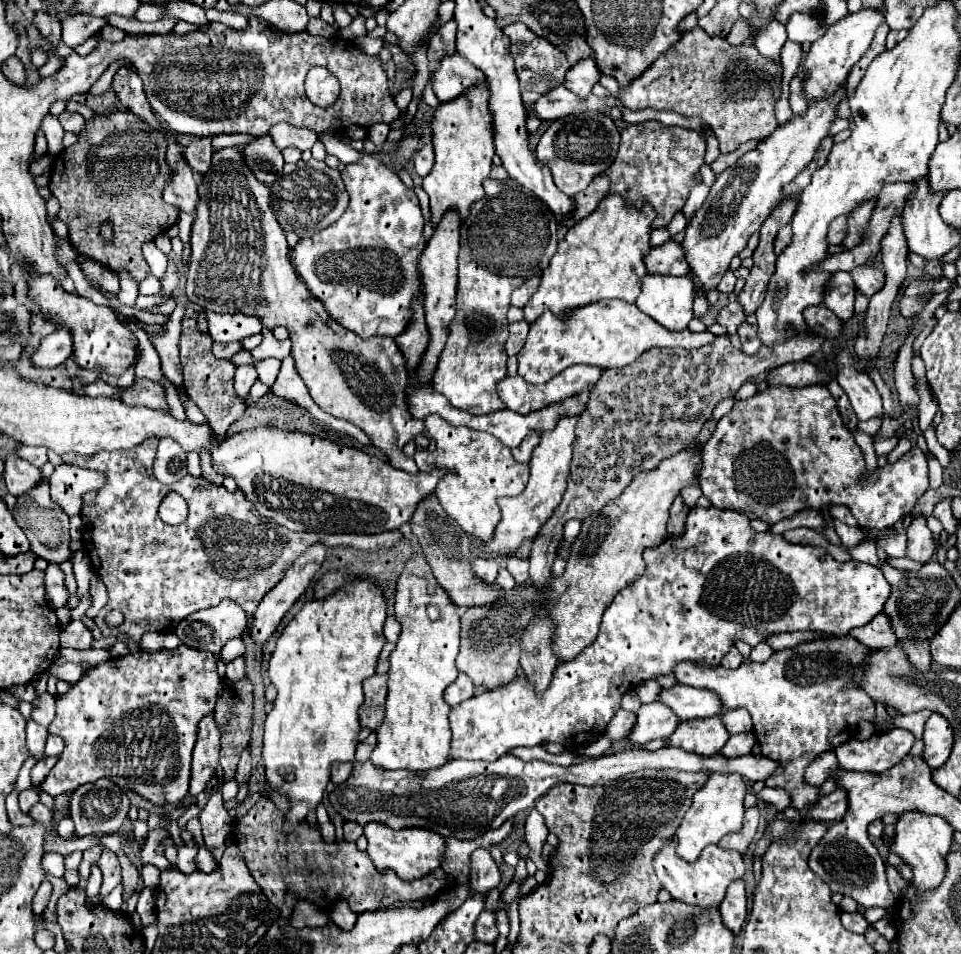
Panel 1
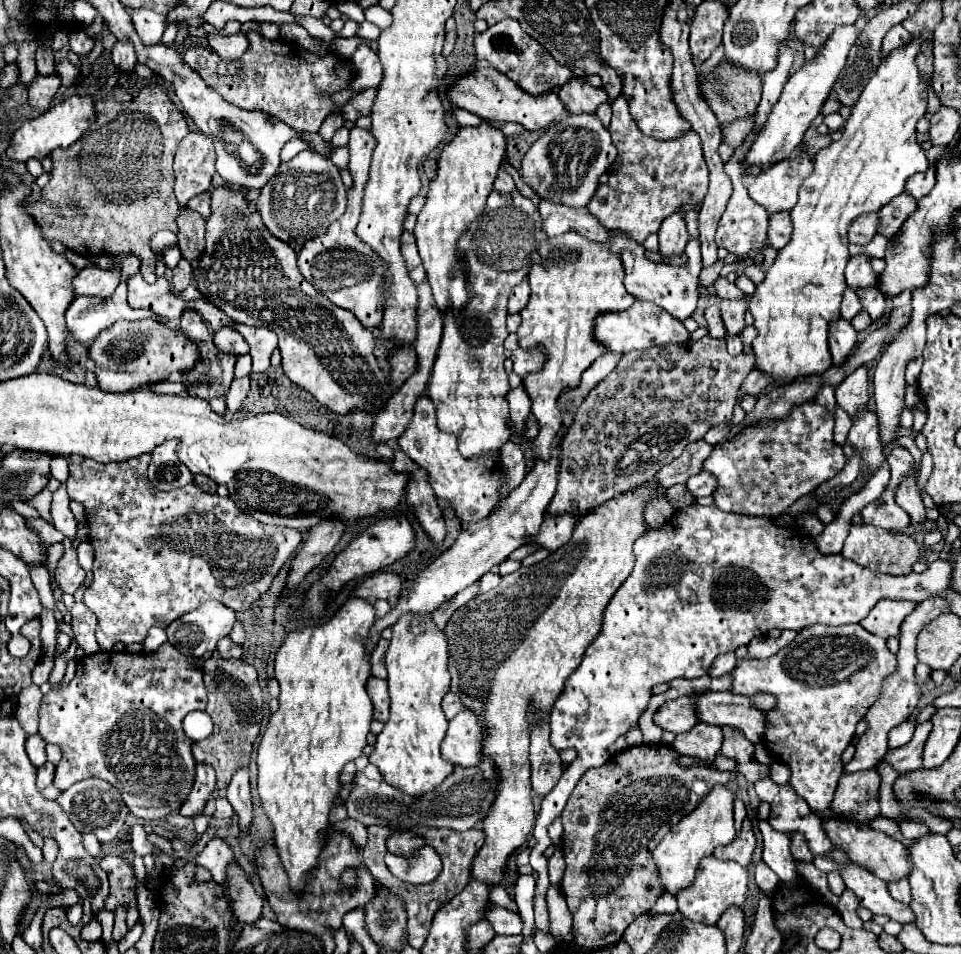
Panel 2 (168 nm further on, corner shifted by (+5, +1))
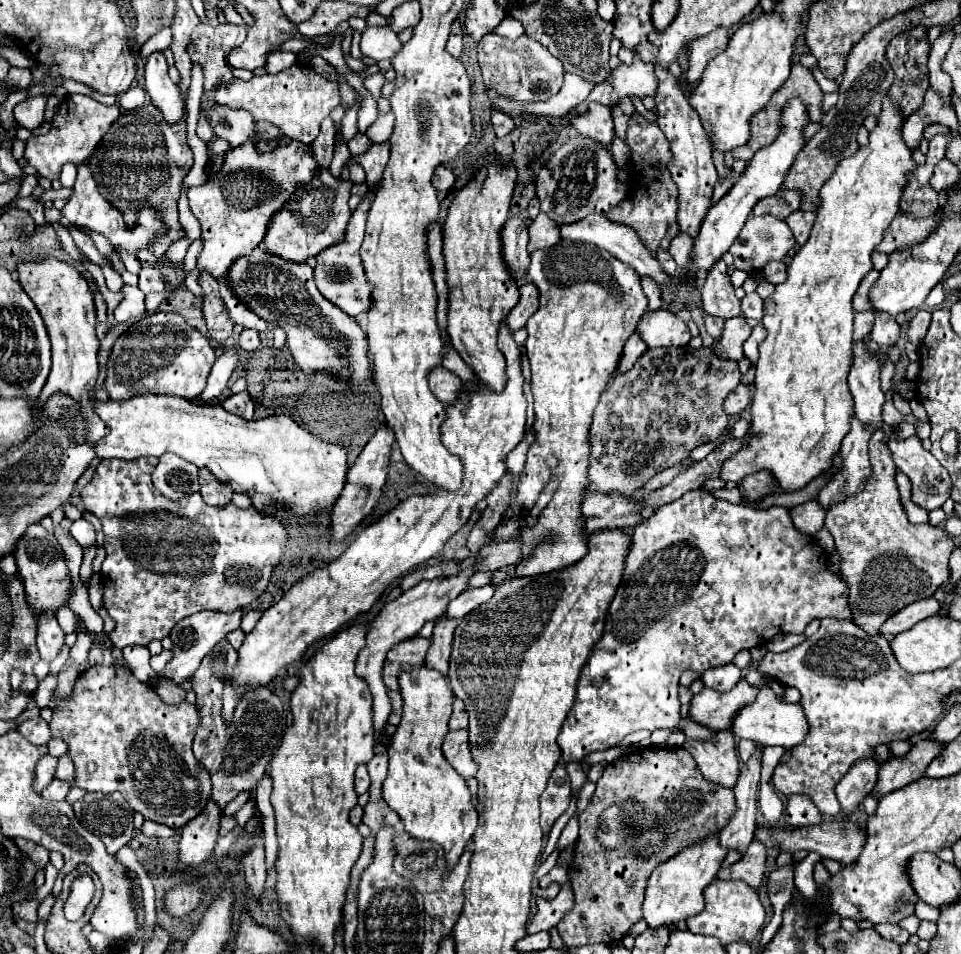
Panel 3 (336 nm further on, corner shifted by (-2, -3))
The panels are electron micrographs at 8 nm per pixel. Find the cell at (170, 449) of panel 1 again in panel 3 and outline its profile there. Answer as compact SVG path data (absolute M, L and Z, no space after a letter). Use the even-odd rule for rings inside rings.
M164 453L152 473L154 487L172 501L198 491L198 467L174 453Z

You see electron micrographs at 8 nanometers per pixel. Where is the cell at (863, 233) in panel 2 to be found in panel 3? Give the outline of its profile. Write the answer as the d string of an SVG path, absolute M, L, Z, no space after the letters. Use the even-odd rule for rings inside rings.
M898 213L884 231L884 239L876 247L876 251L890 255L898 249L910 249L912 245L926 241L936 227L938 227L936 217L918 219L918 217L908 217L906 213Z

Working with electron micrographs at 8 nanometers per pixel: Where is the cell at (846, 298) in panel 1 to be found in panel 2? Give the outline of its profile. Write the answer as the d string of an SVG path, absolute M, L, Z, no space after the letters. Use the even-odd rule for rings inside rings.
M847 287L843 293L843 301L841 301L841 319L851 321L859 311L861 311L861 301L859 301L857 293Z

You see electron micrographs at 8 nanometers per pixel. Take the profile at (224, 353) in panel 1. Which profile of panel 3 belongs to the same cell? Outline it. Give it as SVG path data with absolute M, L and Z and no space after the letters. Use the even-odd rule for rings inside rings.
M244 329L242 331L242 339L240 339L240 347L247 352L255 352L260 346L259 333L254 329Z

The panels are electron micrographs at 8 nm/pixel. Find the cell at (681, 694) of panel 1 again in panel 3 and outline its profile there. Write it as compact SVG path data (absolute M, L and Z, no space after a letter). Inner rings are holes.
M762 687L756 701L752 705L746 705L736 715L730 731L740 739L750 739L762 745L782 745L786 749L792 749L804 741L808 733L808 721L804 717L804 709L800 709L800 703L782 703L770 687Z

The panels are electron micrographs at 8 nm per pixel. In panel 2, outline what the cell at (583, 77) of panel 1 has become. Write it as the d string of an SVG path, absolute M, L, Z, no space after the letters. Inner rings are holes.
M573 77L569 83L565 83L559 91L561 101L565 103L569 113L595 113L597 105L607 101L607 93L603 89L597 89L589 85L583 77Z

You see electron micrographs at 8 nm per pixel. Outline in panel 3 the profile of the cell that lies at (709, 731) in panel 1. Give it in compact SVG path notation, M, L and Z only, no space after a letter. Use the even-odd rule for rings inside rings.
M720 731L708 741L686 741L684 749L694 757L702 775L718 785L734 787L740 775L736 741L730 731Z

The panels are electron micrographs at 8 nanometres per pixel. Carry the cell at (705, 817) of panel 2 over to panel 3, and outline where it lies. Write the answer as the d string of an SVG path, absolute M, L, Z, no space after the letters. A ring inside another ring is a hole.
M708 835L702 843L694 847L686 847L682 853L672 857L666 863L656 865L648 879L646 895L644 895L644 921L648 923L648 929L658 929L664 925L686 921L688 917L700 913L704 909L704 897L702 891L706 885L710 885L716 879L716 873L726 857L728 849L724 849L718 843L718 835Z

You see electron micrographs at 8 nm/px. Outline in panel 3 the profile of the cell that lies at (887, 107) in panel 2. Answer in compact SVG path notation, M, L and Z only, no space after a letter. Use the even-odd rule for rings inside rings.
M884 99L878 125L870 131L870 143L860 147L856 155L840 161L836 173L822 187L822 203L818 219L808 243L794 255L788 267L788 279L776 285L772 297L764 303L764 319L768 335L760 343L760 359L756 363L756 381L750 407L748 441L722 465L722 479L742 481L746 475L768 471L778 481L778 491L792 493L804 489L812 479L830 471L832 459L848 435L854 415L854 401L846 377L852 367L852 297L864 275L872 271L872 251L882 241L884 229L898 213L900 195L908 181L908 173L916 167L912 151L902 141L904 119L900 111Z

